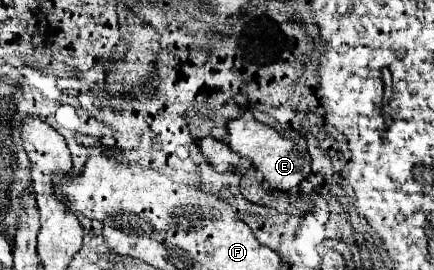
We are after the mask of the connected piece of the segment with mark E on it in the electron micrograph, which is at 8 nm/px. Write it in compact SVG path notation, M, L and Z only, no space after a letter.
M245 110L239 118L231 120L227 124L227 128L229 128L229 146L237 154L249 158L255 164L255 168L263 174L265 182L271 188L275 188L279 192L287 192L287 190L299 186L299 182L311 174L309 154L301 152L297 148L297 142L283 138L275 128L269 128L269 126L261 124L259 120L255 120L251 110Z

